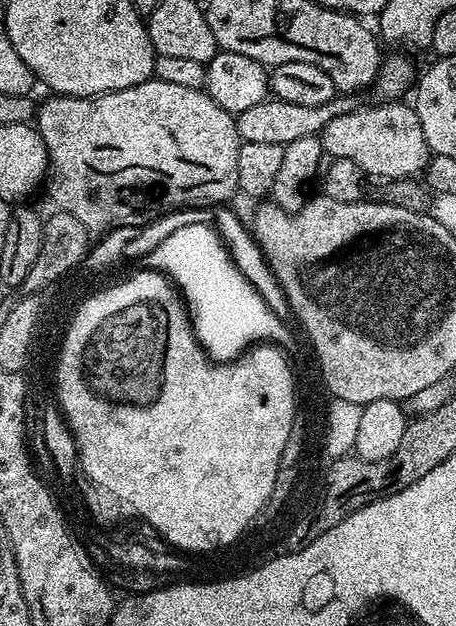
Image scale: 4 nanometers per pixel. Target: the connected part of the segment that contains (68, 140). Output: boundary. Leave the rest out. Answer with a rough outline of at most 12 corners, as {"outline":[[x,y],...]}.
{"outline":[[148,80],[37,110],[92,235],[239,190],[235,118]]}

